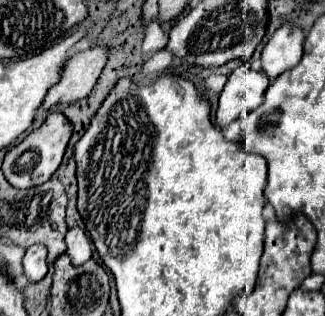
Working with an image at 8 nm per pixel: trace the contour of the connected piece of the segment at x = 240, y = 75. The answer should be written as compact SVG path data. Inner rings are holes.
M249 64L237 66L221 92L215 122L221 128L227 128L233 120L237 120L237 114L243 110L253 110L261 106L263 94L269 86L269 78L261 72L255 72L249 68Z

